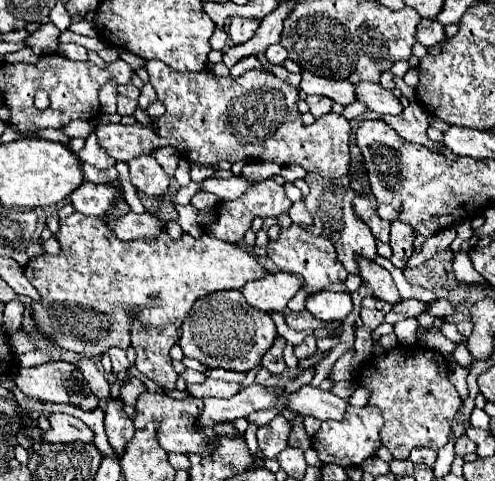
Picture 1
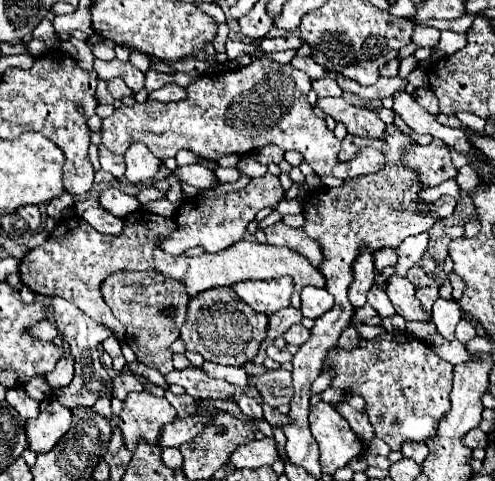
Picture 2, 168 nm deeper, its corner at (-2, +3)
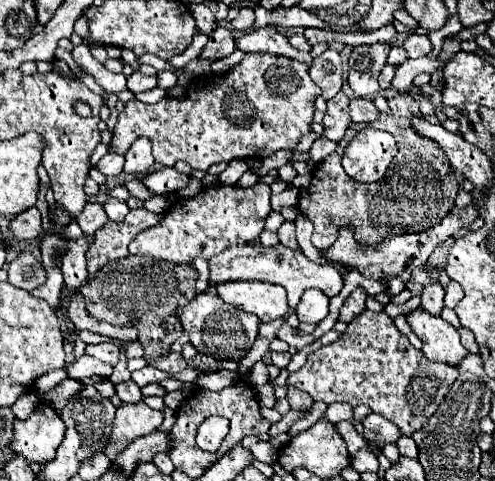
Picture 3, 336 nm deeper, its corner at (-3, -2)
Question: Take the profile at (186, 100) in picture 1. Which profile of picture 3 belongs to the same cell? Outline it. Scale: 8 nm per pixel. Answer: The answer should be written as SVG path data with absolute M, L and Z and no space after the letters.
M246 53L242 61L222 75L200 75L188 83L184 99L164 97L154 105L140 103L136 99L126 103L126 109L118 117L118 125L112 133L110 151L124 155L128 145L136 137L148 137L152 141L152 153L158 165L174 167L176 161L186 161L192 169L208 169L214 163L232 159L264 159L278 149L294 149L304 133L310 131L314 117L314 99L320 95L320 87L310 79L308 65L284 55L270 53Z

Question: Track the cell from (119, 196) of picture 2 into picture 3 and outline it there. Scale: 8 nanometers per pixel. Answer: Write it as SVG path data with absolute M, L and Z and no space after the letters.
M106 199L104 209L106 209L106 215L108 215L112 221L122 221L122 219L126 217L126 213L130 211L128 205L126 205L124 201L118 201L118 199Z

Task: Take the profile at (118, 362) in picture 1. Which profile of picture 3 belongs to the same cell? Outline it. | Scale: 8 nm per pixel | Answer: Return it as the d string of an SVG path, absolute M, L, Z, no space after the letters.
M100 343L100 345L86 345L86 355L92 355L100 361L110 365L118 363L118 347L114 343Z

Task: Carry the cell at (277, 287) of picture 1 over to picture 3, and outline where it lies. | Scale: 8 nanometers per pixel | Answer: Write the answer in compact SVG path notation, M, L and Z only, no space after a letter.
M226 281L216 285L218 297L240 311L254 313L260 321L280 319L288 313L286 293L280 285L262 281Z

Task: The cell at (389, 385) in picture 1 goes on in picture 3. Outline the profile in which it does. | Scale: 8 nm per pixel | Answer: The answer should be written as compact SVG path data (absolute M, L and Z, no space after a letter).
M364 309L364 313L360 313L334 343L322 345L320 349L308 353L306 363L296 373L290 373L286 385L302 389L310 393L316 401L322 401L326 405L336 403L336 401L348 403L352 407L368 405L374 413L396 423L402 435L412 435L416 429L420 429L428 421L428 417L434 415L434 411L444 401L456 377L458 377L456 367L428 361L422 351L414 349L408 337L396 329L394 321L386 313L374 313L374 311Z

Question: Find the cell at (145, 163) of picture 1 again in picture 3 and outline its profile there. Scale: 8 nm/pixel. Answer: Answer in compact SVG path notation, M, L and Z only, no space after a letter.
M138 137L130 149L126 151L126 163L124 163L124 171L128 175L134 177L142 177L150 171L150 167L154 165L154 157L152 157L152 145L146 137Z

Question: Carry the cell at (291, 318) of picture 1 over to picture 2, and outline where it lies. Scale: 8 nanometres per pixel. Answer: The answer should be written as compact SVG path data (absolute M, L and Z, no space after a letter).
M287 306L275 314L269 316L269 330L267 330L267 340L275 340L279 336L283 336L293 324L299 324L303 318L299 308Z

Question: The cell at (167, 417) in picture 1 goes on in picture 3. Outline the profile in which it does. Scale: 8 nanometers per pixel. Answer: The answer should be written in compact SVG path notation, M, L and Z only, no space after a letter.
M144 401L132 403L132 405L122 403L116 409L112 431L108 435L108 443L102 453L110 461L114 461L116 453L120 453L124 447L128 447L132 443L132 439L144 437L144 435L156 431L156 427L160 427L162 421L164 421L164 415L160 411L148 407Z

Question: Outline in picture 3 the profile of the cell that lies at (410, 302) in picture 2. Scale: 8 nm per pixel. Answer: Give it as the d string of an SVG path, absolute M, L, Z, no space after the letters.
M422 309L408 313L406 319L408 319L412 331L420 337L422 353L430 361L458 367L462 363L462 359L468 355L468 351L460 343L458 331L444 319L434 317Z

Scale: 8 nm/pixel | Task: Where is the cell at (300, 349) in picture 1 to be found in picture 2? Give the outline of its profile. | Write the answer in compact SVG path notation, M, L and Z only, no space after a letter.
M295 324L295 326L291 326L289 332L285 332L283 338L287 340L287 344L301 346L301 344L307 342L307 336L309 336L309 330L305 326L301 326L301 324Z

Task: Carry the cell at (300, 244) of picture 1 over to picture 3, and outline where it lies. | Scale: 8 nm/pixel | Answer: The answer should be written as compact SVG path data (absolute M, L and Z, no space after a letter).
M286 221L280 229L278 229L278 235L280 235L280 243L290 247L290 249L300 249L298 243L296 243L296 235L294 235L294 221Z

